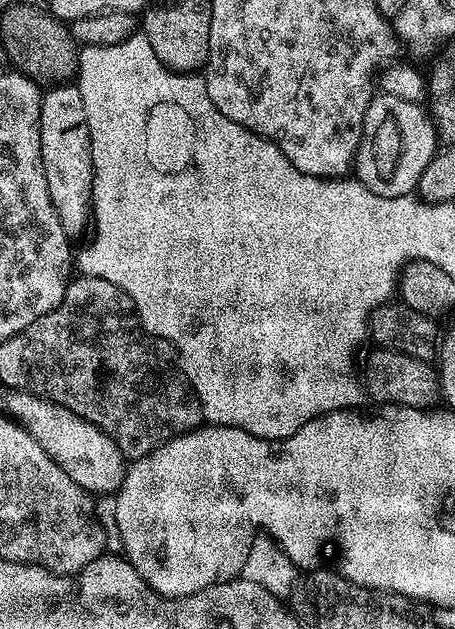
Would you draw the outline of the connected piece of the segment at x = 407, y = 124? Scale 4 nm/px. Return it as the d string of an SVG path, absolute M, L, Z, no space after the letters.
M380 92L373 97L364 113L360 143L354 157L354 178L378 196L397 198L403 194L412 194L419 187L422 172L426 172L426 164L430 164L437 152L438 139L425 107L419 102L398 100L398 96Z

